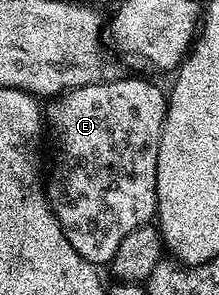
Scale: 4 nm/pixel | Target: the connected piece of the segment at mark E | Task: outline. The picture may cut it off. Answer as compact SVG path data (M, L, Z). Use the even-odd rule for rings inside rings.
M128 76L125 80L104 80L93 84L87 84L81 88L72 88L68 92L60 93L58 98L47 101L43 109L44 119L50 129L50 140L52 136L52 173L46 176L46 191L48 193L48 204L52 212L58 218L66 238L70 238L70 246L82 254L92 264L97 266L111 265L114 258L114 250L118 250L118 242L126 238L134 230L151 225L156 215L156 179L158 178L158 146L164 129L164 113L166 111L166 92L158 85L151 84L148 80L139 80L136 76Z

